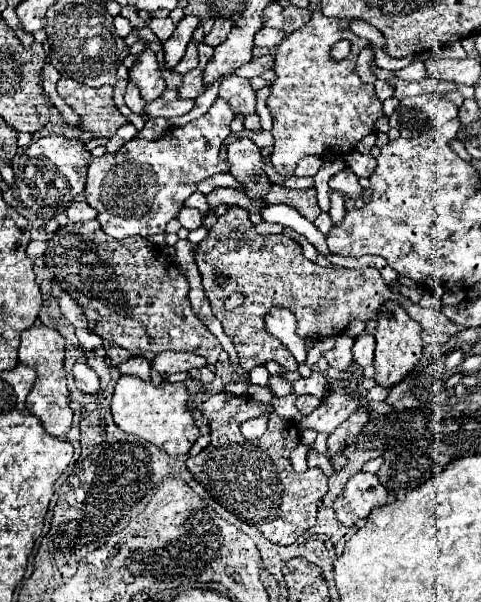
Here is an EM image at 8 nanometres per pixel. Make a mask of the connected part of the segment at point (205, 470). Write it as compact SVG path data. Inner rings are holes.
M218 392L210 396L202 404L202 414L210 422L210 444L196 456L190 456L186 460L186 468L194 474L198 482L204 482L206 492L210 492L210 498L216 500L216 494L224 502L222 510L230 510L236 518L242 522L250 522L252 526L258 526L258 530L274 544L288 542L292 544L298 536L302 536L310 526L316 524L316 510L324 494L328 492L328 476L320 468L309 468L304 474L296 474L290 466L290 452L298 446L298 426L286 418L280 418L272 412L272 406L264 406L250 396L232 396L226 392ZM260 414L268 414L268 430L258 440L246 440L240 432L240 422L256 418Z

